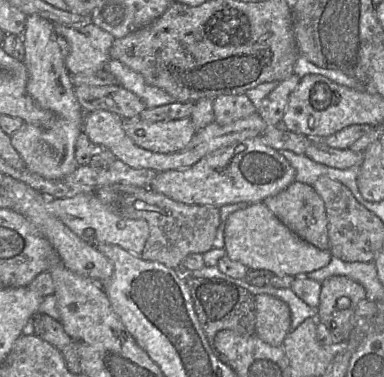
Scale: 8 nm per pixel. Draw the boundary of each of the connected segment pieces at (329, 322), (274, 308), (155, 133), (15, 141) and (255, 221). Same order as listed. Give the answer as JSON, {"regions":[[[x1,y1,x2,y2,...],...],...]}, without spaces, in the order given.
{"regions":[[[331,276,321,282,316,320,328,328,338,345,356,328,355,309,365,298,365,288,346,276]],[[268,294,255,296,255,334,272,346,280,346,291,331,288,305]],[[190,117,154,123,125,118,123,129,137,146,163,154,182,150,197,133]],[[38,15,26,17,26,27,21,36,25,50,23,62,28,72,27,92,39,107,51,111,55,120,49,127,24,123,10,136,11,144,26,169,46,179,60,179,78,167,74,157,75,143,82,132,84,118,65,65,68,46,56,33,55,24]],[[249,204,229,215,224,229,226,255,248,269,268,270,278,276,300,277,327,266,332,255,306,242,286,227,264,204]]]}

